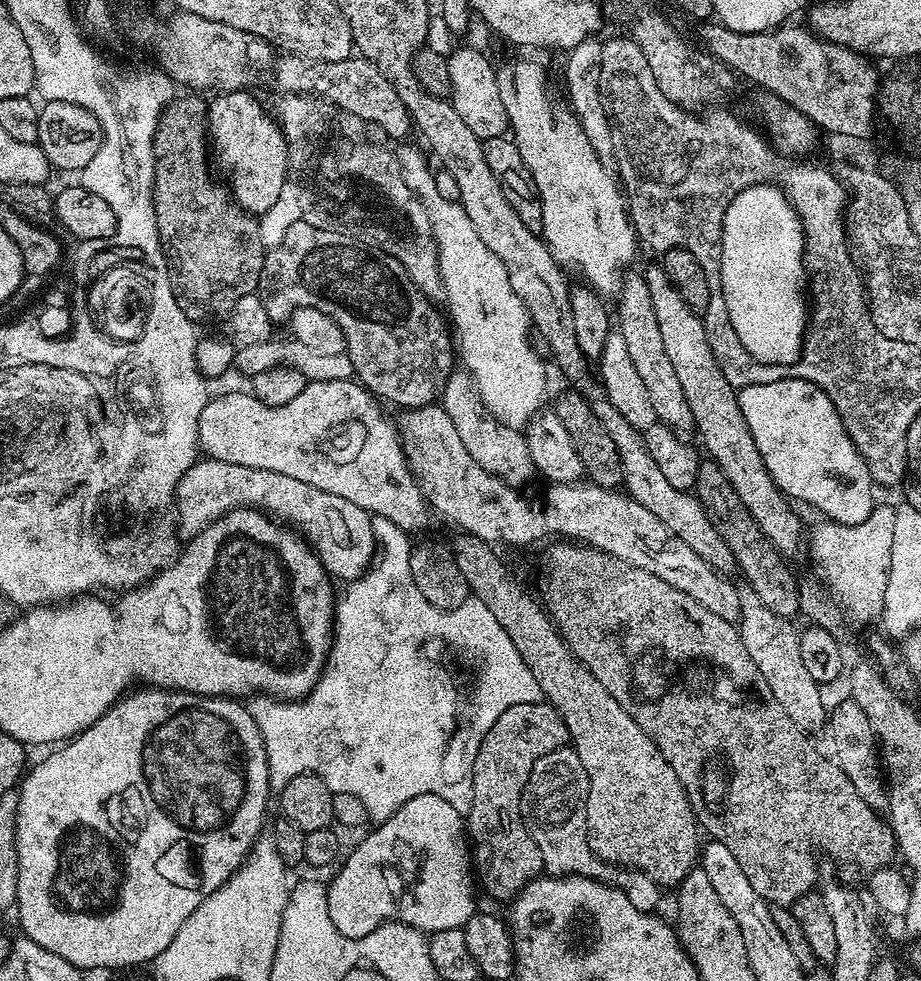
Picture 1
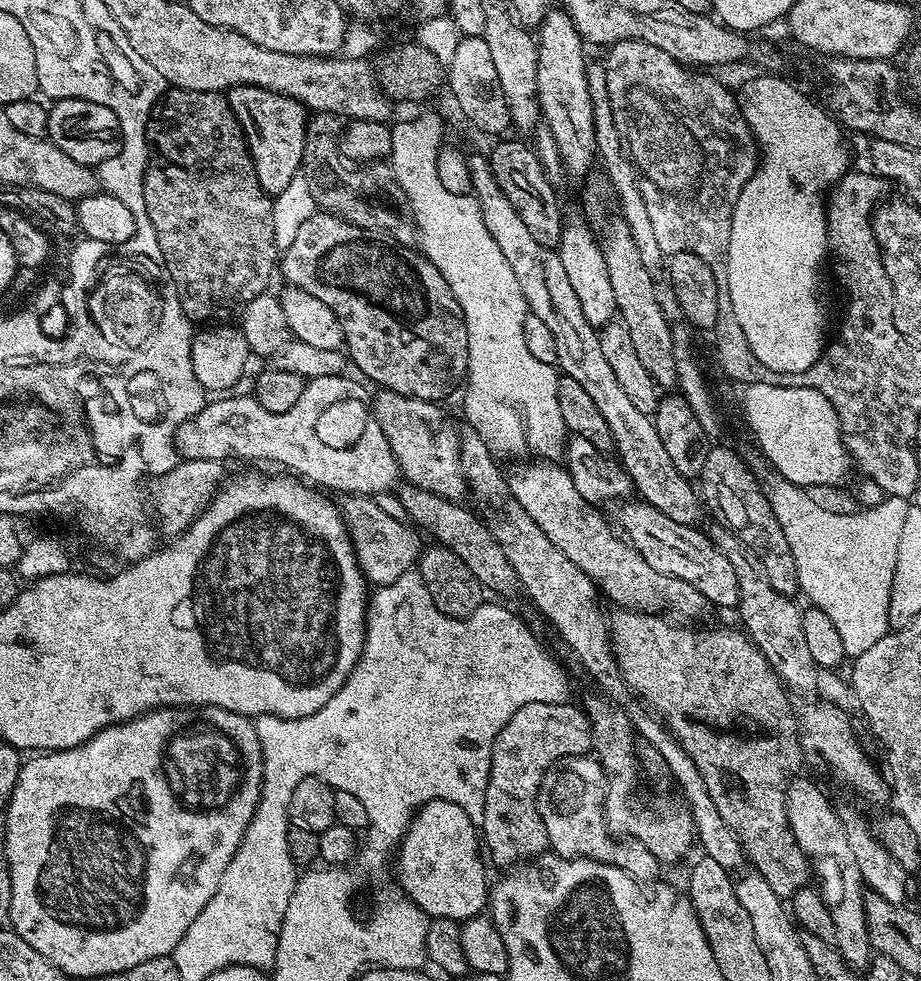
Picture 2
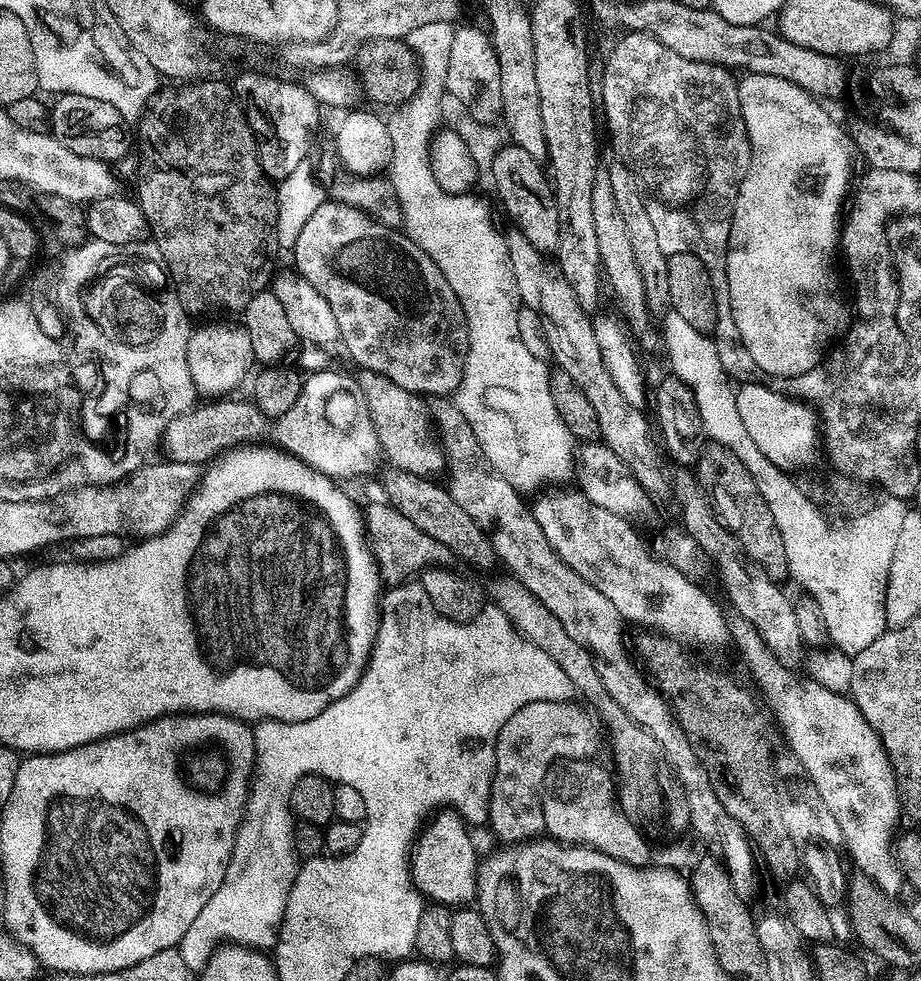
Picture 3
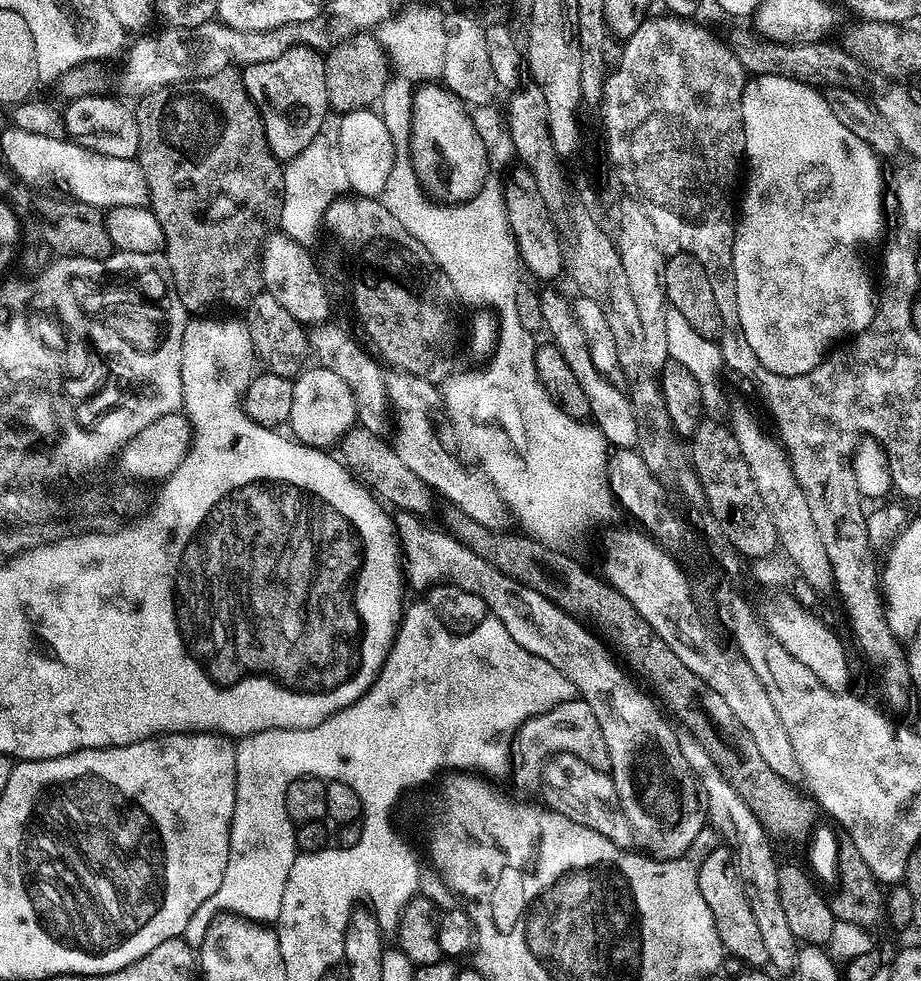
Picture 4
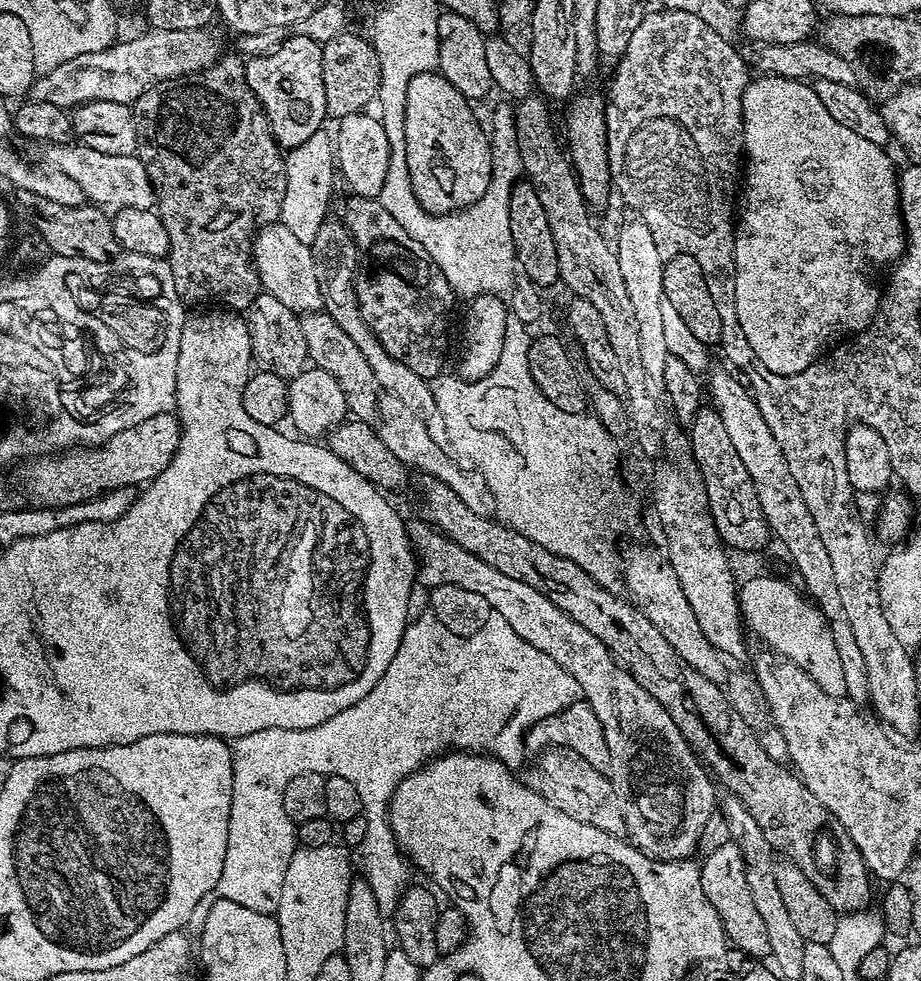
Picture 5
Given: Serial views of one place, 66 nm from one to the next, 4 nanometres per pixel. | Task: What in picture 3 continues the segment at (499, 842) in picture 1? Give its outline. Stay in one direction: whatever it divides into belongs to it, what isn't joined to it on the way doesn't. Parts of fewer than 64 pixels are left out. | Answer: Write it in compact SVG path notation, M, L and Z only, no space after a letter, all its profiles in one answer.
M566 700L530 702L502 726L496 739L496 773L492 776L492 797L488 803L488 824L500 842L526 842L545 831L543 815L538 813L544 791L544 775L553 764L562 760L592 760L599 757L596 755L600 752L602 728L594 719L593 713L587 707L584 708L579 708L576 702Z

